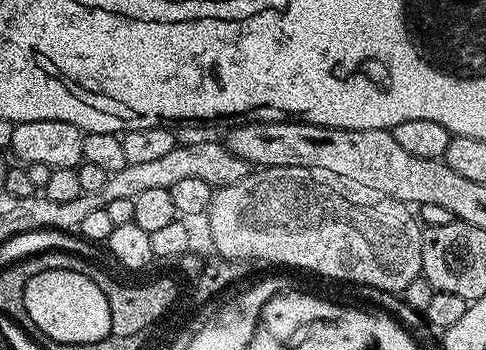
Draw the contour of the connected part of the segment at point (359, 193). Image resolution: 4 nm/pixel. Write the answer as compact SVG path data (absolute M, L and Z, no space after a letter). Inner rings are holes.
M323 167L254 168L239 183L222 185L214 192L207 220L218 258L246 263L270 261L273 265L310 269L321 277L334 277L340 283L370 286L394 295L404 291L411 279L421 276L422 226L414 210L404 201L375 191L375 187L363 187L363 183L335 175L335 171L323 171Z

